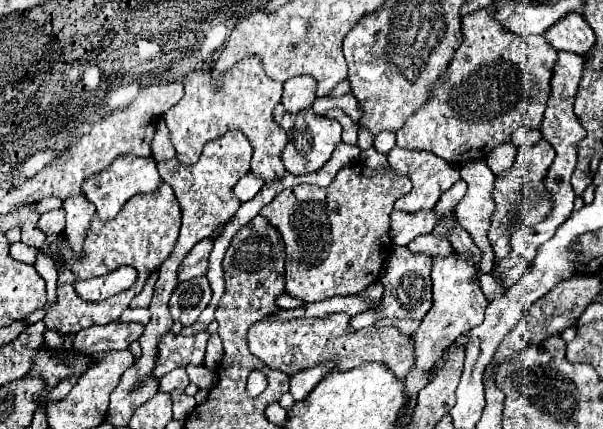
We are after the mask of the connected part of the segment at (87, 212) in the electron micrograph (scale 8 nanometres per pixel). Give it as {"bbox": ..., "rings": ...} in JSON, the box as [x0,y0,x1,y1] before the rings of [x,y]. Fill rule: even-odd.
{"bbox":[62,195,96,257],"rings":[[[84,195],[64,199],[62,207],[66,211],[64,233],[66,233],[66,239],[68,239],[74,255],[78,257],[82,247],[84,247],[84,237],[88,235],[88,225],[92,221],[92,217],[96,215],[96,209]]]}

